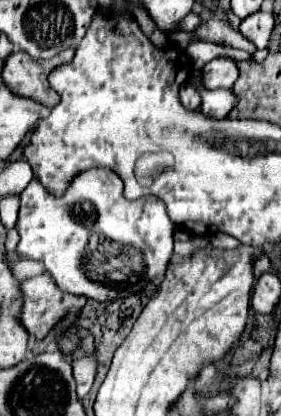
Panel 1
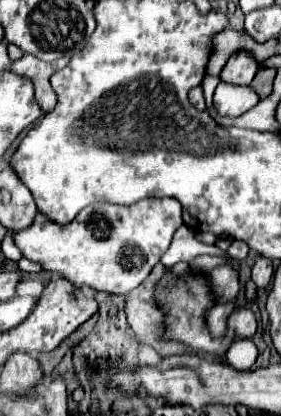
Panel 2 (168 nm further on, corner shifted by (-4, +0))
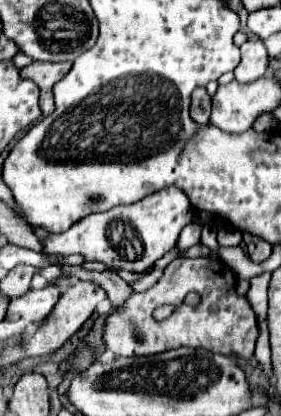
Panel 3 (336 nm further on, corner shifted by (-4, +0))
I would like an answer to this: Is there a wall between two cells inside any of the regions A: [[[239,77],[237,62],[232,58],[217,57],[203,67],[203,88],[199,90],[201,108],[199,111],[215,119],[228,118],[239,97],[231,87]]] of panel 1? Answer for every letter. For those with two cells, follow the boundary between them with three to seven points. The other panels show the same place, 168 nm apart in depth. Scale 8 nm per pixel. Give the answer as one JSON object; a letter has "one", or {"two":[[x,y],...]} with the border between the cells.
{"A":{"two":[[203,88],[222,87],[230,89]]}}

